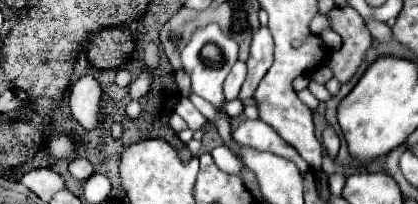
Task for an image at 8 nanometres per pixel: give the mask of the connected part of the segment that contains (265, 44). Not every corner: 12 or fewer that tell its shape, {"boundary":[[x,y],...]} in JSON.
{"boundary":[[268,27],[254,33],[248,75],[238,95],[250,101],[272,65],[274,41]]}

